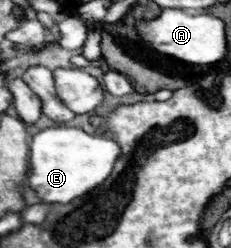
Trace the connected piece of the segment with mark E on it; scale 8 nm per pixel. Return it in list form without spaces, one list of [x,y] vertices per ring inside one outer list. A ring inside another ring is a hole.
[[[56,125],[38,131],[30,143],[30,175],[28,187],[46,203],[70,203],[74,197],[86,195],[98,187],[112,171],[120,147],[116,141],[102,135],[88,135],[82,129]]]

